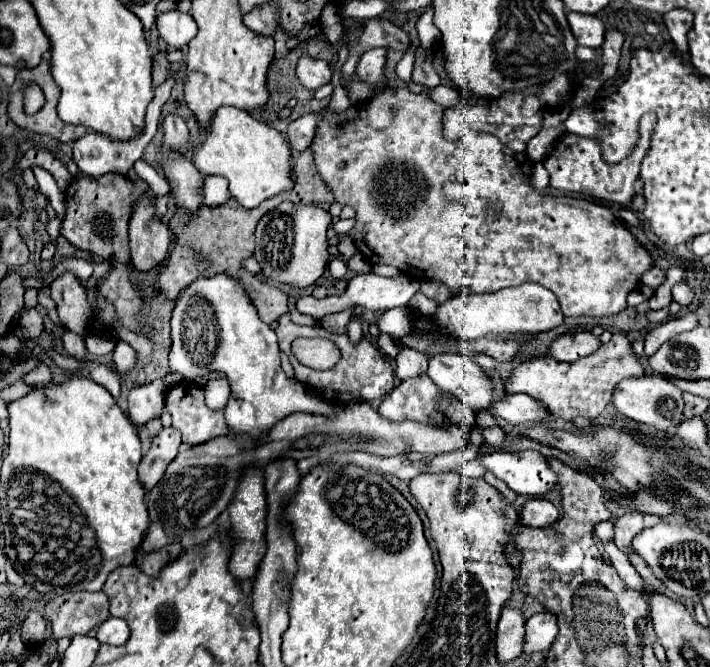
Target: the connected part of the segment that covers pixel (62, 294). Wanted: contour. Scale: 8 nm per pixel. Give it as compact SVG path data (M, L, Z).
M64 273L50 283L52 299L58 309L58 317L64 327L78 335L88 335L88 321L92 319L92 307L88 303L86 289L72 273Z

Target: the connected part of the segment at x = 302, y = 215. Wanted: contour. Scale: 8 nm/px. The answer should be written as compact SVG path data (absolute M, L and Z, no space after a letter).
M278 205L268 211L256 227L256 251L254 257L262 265L262 273L280 283L292 287L312 285L326 269L330 261L328 253L328 227L332 217L318 205Z

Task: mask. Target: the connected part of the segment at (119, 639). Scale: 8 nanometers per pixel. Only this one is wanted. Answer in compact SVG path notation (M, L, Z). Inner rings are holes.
M118 617L106 619L98 627L98 635L96 635L96 639L100 643L108 643L108 645L124 645L128 641L128 637L130 637L128 623L124 619L118 619Z

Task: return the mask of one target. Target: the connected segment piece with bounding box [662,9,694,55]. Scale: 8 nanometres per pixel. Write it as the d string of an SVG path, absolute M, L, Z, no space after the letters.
M672 9L672 11L664 13L662 19L664 19L666 27L668 27L668 33L670 33L672 41L674 41L676 51L678 51L680 55L684 55L684 53L688 51L688 41L686 41L686 37L688 37L688 31L690 31L692 19L694 19L692 13L688 13L688 11L684 11L684 9Z

